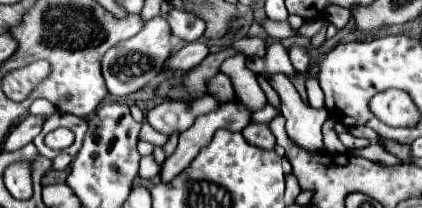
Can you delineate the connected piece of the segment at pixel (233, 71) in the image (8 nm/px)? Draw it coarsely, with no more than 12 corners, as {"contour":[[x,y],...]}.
{"contour":[[238,53],[220,67],[230,77],[238,101],[248,111],[262,109],[268,101],[258,75],[246,67]]}

